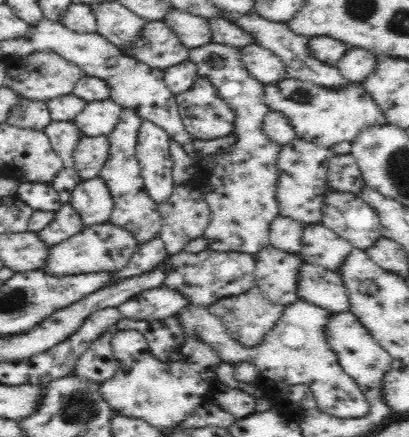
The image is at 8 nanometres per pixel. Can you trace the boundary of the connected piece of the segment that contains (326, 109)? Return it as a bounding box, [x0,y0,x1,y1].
[262,77,386,148]

